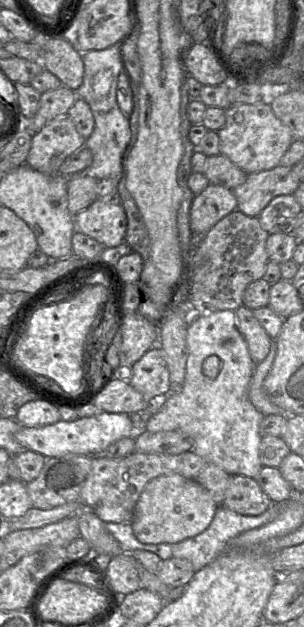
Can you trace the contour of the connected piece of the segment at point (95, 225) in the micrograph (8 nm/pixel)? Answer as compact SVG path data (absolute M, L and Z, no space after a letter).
M116 196L115 199L98 198L75 215L75 225L78 231L108 248L117 247L125 241L128 221Z

